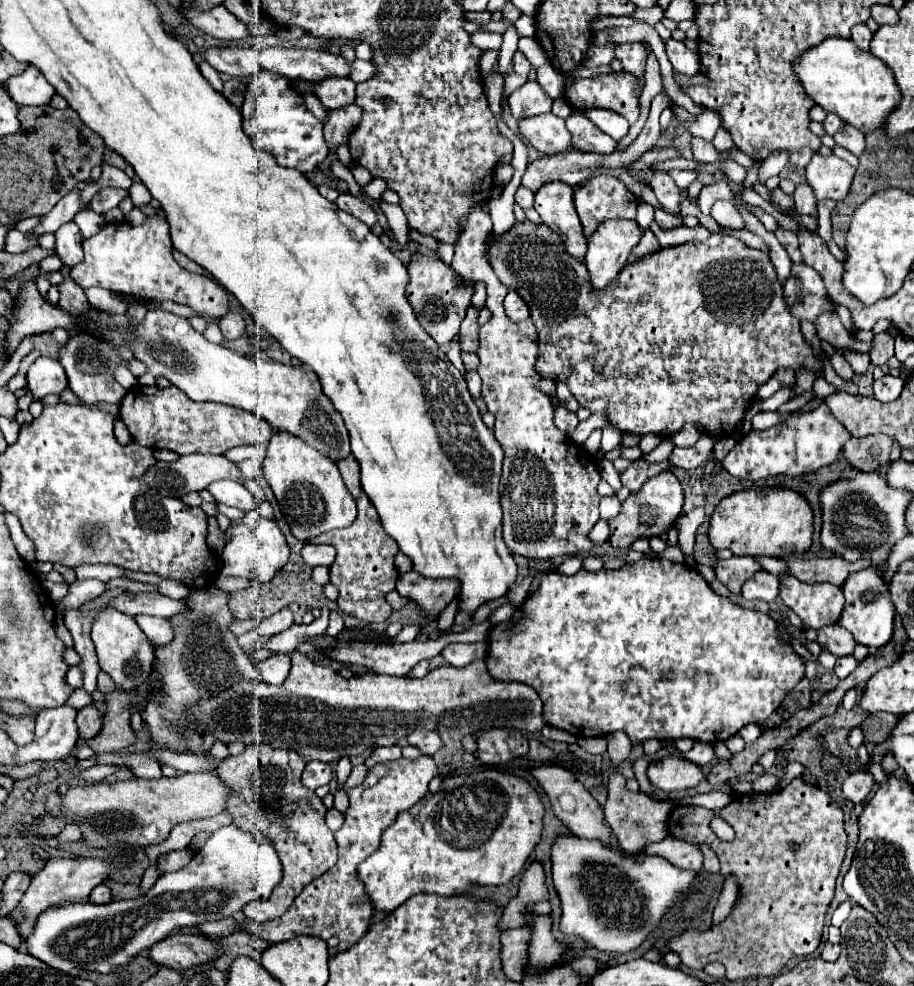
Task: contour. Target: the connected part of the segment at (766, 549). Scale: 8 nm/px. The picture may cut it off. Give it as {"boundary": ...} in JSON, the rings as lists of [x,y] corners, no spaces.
{"boundary":[[[752,488],[720,500],[710,518],[708,538],[716,550],[728,548],[734,556],[788,558],[800,556],[810,548],[812,530],[812,510],[800,494],[792,490]]]}

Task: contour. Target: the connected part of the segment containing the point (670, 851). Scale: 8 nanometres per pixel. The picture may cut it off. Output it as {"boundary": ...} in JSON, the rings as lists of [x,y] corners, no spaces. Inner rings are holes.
{"boundary":[[[666,836],[664,840],[660,840],[656,844],[648,844],[646,852],[662,856],[678,868],[686,868],[686,870],[694,870],[694,872],[702,870],[700,848],[692,842],[684,842],[684,840],[678,840],[674,836]]]}

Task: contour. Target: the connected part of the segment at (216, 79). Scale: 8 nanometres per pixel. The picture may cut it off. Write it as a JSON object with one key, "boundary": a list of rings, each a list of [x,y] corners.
{"boundary":[[[204,60],[198,64],[198,68],[200,68],[202,76],[210,82],[210,86],[212,86],[216,92],[220,92],[220,90],[222,90],[222,80],[220,80],[220,74],[218,74],[218,72],[216,72],[216,70],[208,64],[208,62],[204,62]]]}

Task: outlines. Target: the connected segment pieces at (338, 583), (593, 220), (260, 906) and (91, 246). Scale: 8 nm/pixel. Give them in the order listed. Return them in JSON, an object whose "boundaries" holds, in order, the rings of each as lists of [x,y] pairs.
{"boundaries":[[[[348,456],[338,462],[338,470],[342,474],[342,480],[346,482],[346,488],[356,500],[358,518],[354,520],[352,526],[326,532],[314,538],[314,542],[332,544],[336,548],[336,560],[330,568],[330,582],[340,590],[340,596],[336,600],[340,612],[346,612],[368,624],[380,624],[386,622],[388,616],[392,614],[392,608],[386,602],[386,594],[396,588],[398,580],[398,570],[394,566],[394,554],[398,552],[398,544],[384,532],[376,508],[370,504],[368,496],[360,486],[358,460],[354,456]]],[[[596,174],[574,192],[574,204],[588,238],[602,222],[612,218],[636,220],[636,196],[612,174]]],[[[262,742],[246,746],[238,756],[224,758],[216,768],[220,780],[228,788],[226,812],[232,816],[234,826],[244,832],[264,834],[272,842],[284,868],[284,878],[272,890],[268,900],[252,900],[244,906],[244,914],[256,922],[268,922],[282,916],[304,886],[322,876],[336,862],[336,840],[324,822],[326,806],[300,782],[304,766],[306,758],[296,750],[272,748]]],[[[162,210],[146,216],[140,226],[128,222],[106,224],[98,234],[84,240],[84,262],[70,270],[72,280],[80,288],[98,286],[114,294],[132,296],[138,302],[148,300],[172,300],[176,304],[192,306],[196,312],[222,318],[228,314],[228,294],[214,280],[192,274],[178,266],[172,258],[172,242],[168,234],[168,222]]]]}

